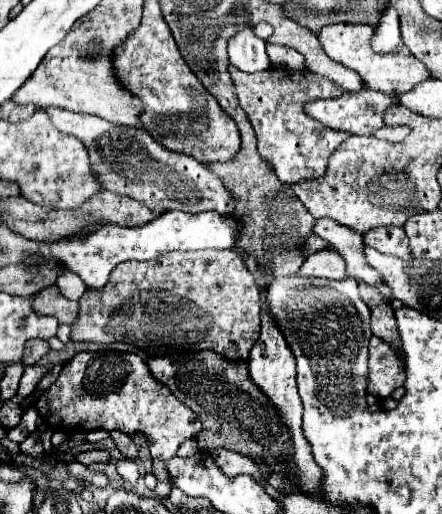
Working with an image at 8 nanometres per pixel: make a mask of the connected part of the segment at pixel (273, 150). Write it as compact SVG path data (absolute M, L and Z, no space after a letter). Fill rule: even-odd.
M229 67L233 85L237 89L239 105L247 113L255 135L257 135L257 149L263 159L269 159L275 167L277 177L283 183L297 183L301 179L319 177L325 173L329 155L349 137L343 131L333 131L311 119L303 113L303 103L307 99L325 99L343 95L345 89L333 85L331 81L303 71L289 71L289 69L267 69L259 73L245 73L237 67Z

